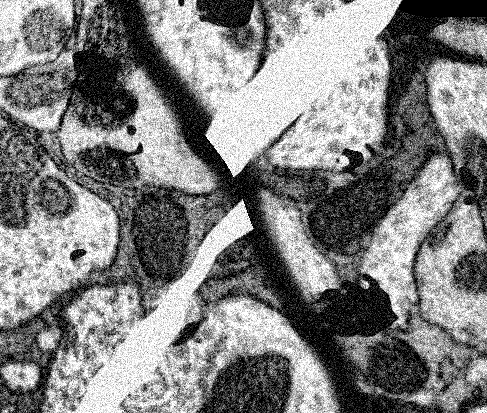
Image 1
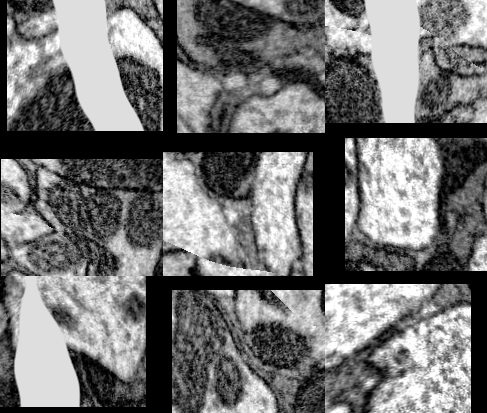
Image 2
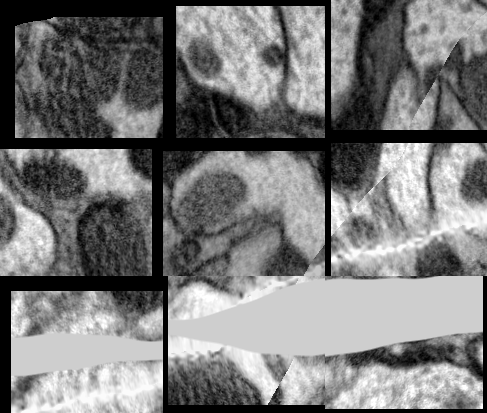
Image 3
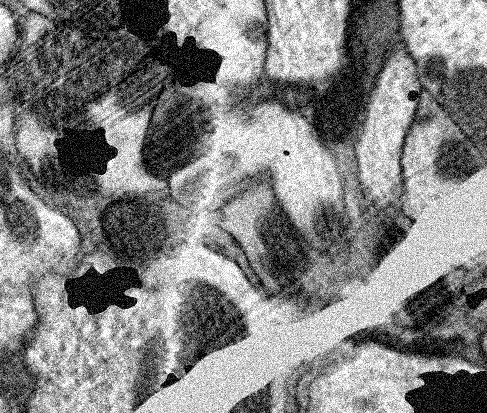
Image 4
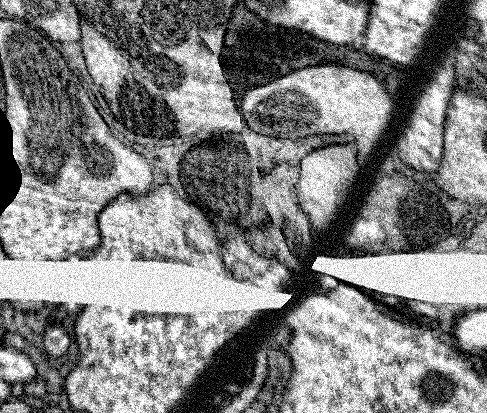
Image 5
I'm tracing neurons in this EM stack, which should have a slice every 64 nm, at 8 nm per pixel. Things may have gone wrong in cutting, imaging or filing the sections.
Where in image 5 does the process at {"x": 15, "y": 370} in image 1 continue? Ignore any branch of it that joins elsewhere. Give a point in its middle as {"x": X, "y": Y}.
{"x": 14, "y": 367}

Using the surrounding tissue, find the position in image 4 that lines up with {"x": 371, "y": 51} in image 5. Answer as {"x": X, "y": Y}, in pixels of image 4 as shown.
{"x": 269, "y": 75}

